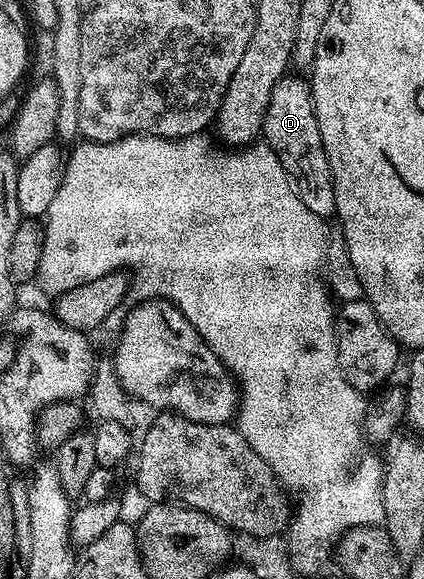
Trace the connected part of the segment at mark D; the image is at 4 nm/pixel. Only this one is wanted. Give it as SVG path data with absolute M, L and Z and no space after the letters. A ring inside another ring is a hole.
M294 74L282 76L269 94L269 102L263 115L262 139L277 154L281 166L301 202L324 218L335 216L335 195L329 170L329 158L325 158L325 146L321 142L321 130L317 126L315 107L311 101L311 85Z

